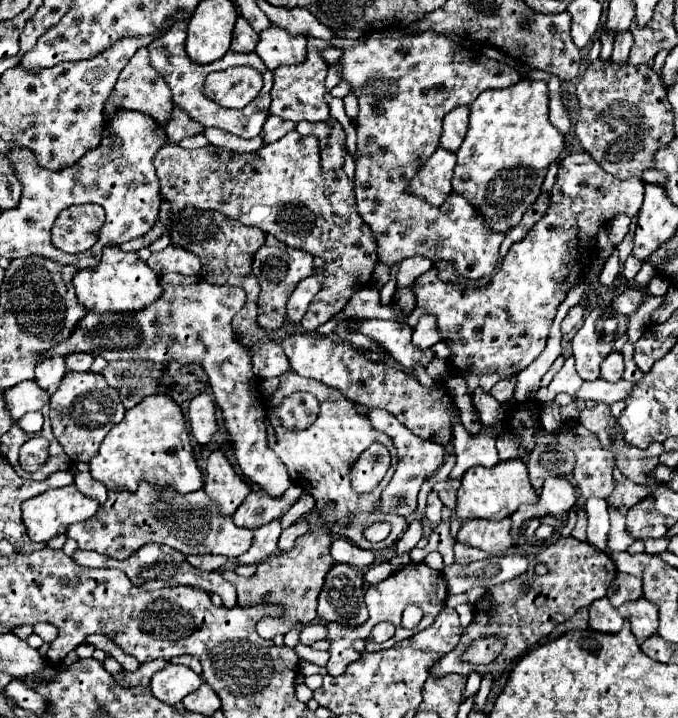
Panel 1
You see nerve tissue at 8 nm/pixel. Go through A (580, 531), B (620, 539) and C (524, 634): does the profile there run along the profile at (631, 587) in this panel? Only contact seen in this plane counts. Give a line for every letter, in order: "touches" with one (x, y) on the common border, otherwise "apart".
A: apart
B: apart
C: touches (610, 584)

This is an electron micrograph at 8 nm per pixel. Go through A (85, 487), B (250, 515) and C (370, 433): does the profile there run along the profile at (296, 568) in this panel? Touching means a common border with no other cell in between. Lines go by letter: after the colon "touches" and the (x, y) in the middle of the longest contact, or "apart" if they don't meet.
A: apart
B: apart
C: touches (328, 529)

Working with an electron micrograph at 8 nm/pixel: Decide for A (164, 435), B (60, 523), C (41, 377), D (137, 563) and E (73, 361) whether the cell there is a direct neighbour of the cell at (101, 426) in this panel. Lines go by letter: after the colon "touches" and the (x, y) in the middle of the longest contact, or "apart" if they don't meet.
A: touches (106, 434)
B: apart
C: touches (59, 383)
D: apart
E: touches (78, 371)

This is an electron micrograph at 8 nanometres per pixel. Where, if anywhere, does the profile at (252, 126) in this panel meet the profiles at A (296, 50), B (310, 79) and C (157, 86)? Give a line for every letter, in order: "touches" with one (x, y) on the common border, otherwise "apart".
A: touches (262, 62)
B: touches (271, 92)
C: touches (160, 75)

